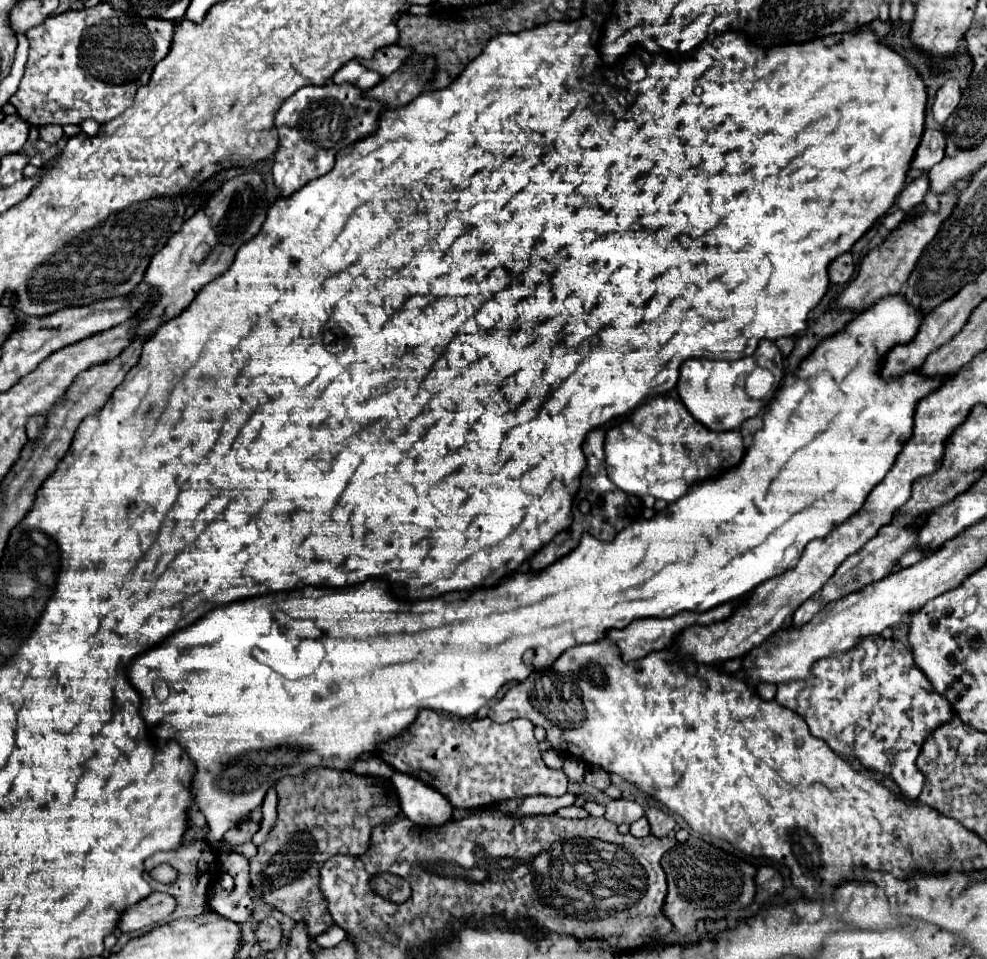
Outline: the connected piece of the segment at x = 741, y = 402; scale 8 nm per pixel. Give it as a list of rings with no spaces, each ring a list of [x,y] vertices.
[[[762,339],[756,353],[740,359],[740,361],[728,361],[728,363],[712,363],[708,359],[688,359],[680,367],[680,379],[678,379],[678,395],[690,415],[700,421],[710,431],[734,431],[738,429],[746,419],[754,417],[762,407],[764,401],[750,399],[744,391],[744,379],[748,373],[752,373],[756,367],[764,367],[774,373],[775,381],[780,383],[784,377],[784,357],[774,341]]]

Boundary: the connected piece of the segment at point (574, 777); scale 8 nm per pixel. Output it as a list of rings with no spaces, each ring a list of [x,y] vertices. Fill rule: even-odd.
[[[564,759],[564,773],[566,777],[572,781],[572,783],[580,783],[583,780],[585,774],[585,763],[583,761],[578,761],[578,759]]]

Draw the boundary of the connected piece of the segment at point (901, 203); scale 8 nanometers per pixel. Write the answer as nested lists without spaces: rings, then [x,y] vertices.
[[[922,175],[922,177],[918,177],[916,181],[912,181],[912,183],[908,183],[904,189],[902,189],[902,193],[900,193],[900,197],[898,197],[898,207],[902,209],[902,211],[912,211],[916,205],[920,205],[922,201],[924,201],[924,195],[926,195],[926,191],[928,191],[928,175]]]

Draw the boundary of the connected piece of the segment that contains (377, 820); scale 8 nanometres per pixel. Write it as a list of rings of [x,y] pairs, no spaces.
[[[314,767],[312,771],[308,771],[308,775],[300,775],[298,779],[284,777],[274,785],[274,789],[278,793],[278,819],[266,843],[258,847],[258,855],[250,859],[252,891],[258,893],[258,899],[266,901],[272,907],[278,907],[294,921],[306,919],[308,933],[314,939],[334,925],[328,911],[328,903],[320,893],[320,869],[324,861],[336,853],[360,855],[368,851],[372,829],[384,821],[394,821],[400,813],[398,797],[390,779],[356,775],[352,771],[336,771],[324,767]]]

